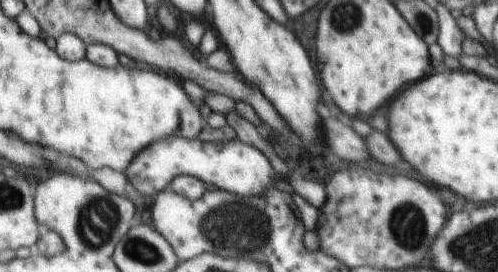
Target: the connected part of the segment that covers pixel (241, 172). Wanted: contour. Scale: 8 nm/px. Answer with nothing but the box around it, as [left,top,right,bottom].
[122,137,280,197]

